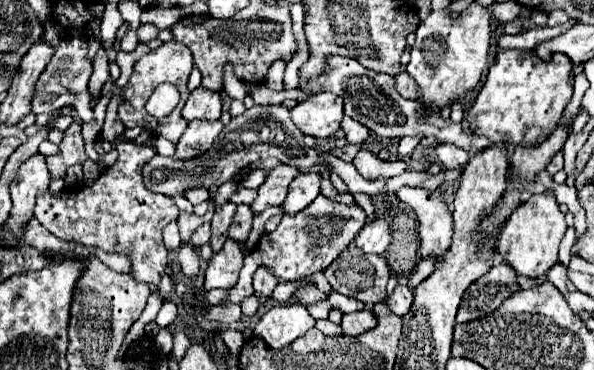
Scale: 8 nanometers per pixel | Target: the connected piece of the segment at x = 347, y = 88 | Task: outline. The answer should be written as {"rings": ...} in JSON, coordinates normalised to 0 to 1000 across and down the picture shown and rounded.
{"rings":[[[559,149],[552,154],[552,181],[545,203],[525,214],[525,219],[508,219],[505,214],[505,241],[515,251],[539,251],[539,246],[559,246],[579,268],[579,305],[609,338],[616,338],[626,359],[646,376],[663,376],[663,370],[680,370],[680,365],[717,365],[717,370],[734,370],[741,386],[758,381],[778,403],[785,403],[791,419],[805,414],[808,403],[825,397],[825,381],[818,370],[801,370],[798,359],[785,359],[778,338],[761,332],[758,322],[744,322],[741,305],[710,305],[704,289],[704,273],[690,273],[670,257],[663,235],[663,208],[653,197],[630,197],[626,186],[616,186],[603,165],[589,154],[569,154]]]}

